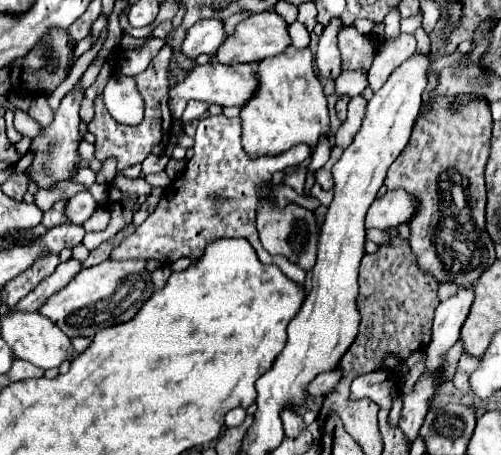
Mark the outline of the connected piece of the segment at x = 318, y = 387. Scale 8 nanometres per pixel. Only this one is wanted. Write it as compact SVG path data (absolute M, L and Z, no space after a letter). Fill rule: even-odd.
M332 370L329 372L323 372L319 376L315 376L315 380L311 380L309 384L309 394L311 396L327 396L335 388L337 380L341 379L340 370Z

